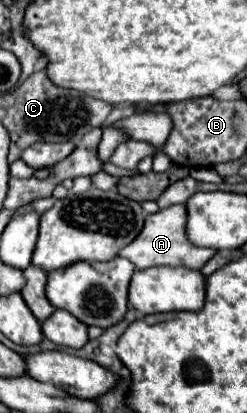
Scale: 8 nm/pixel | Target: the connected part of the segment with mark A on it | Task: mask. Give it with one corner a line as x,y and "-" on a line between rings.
172,205
172,207
160,209
158,213
146,217
146,223
144,223
138,239
134,239
132,245
124,247
118,255
132,261
136,265
136,269
148,269
148,267
154,267
154,265
170,265
170,267
184,265
184,267
190,267
190,269
202,269
204,263
216,251
192,245
186,237
184,223
186,223
186,207
184,205

